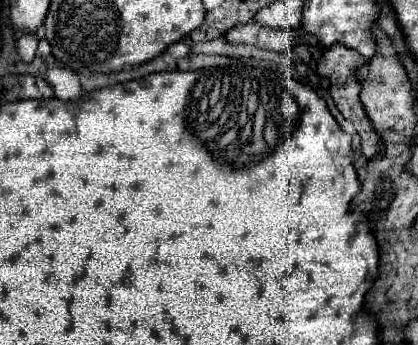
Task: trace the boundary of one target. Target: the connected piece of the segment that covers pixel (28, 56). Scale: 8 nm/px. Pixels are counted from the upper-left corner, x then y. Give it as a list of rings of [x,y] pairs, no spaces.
[[[23,35],[19,41],[17,41],[17,53],[19,53],[19,59],[25,61],[25,63],[31,63],[35,59],[35,49],[37,49],[37,35]]]

